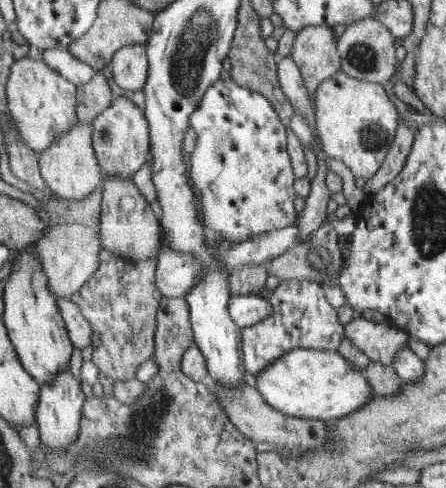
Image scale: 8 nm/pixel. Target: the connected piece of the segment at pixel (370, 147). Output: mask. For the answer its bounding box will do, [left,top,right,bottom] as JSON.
[315,70,399,178]

